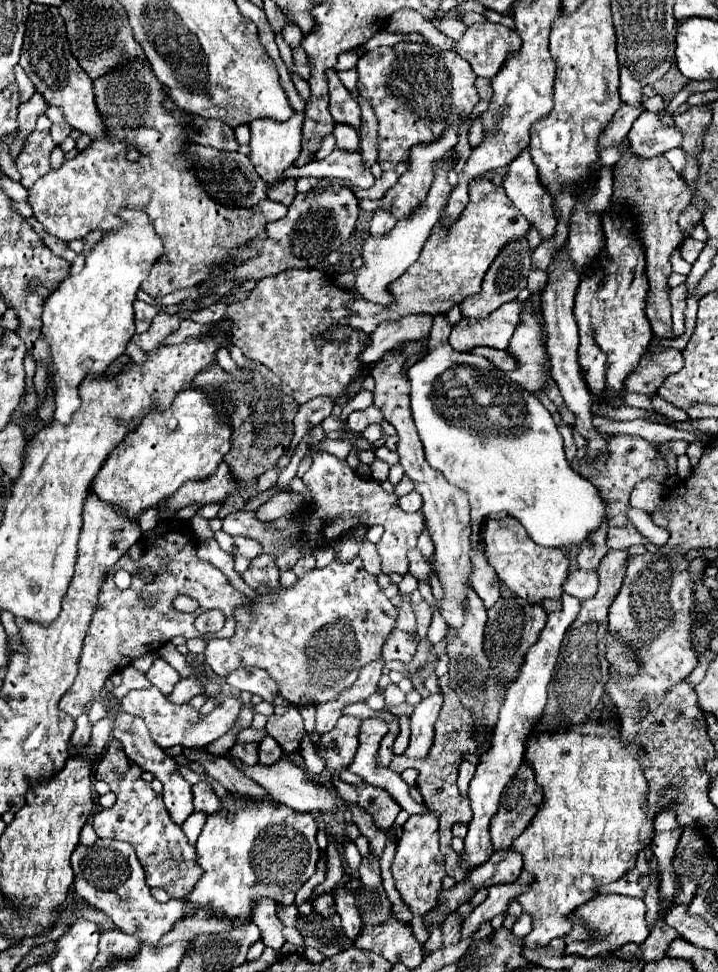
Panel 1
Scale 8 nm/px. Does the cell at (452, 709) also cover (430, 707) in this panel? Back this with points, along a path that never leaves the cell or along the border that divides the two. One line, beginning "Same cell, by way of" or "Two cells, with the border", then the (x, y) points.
Two cells, with the border (403, 755), (410, 759), (423, 759), (429, 754), (434, 742), (435, 724), (443, 705), (443, 695), (441, 692)

